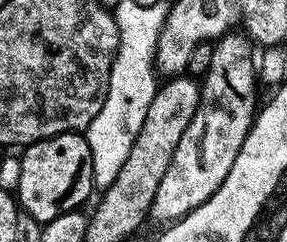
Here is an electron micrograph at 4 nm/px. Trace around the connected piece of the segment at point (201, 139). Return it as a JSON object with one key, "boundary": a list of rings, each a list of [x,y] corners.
{"boundary":[[[231,32],[223,35],[213,50],[212,61],[201,81],[200,104],[191,124],[176,146],[172,162],[164,172],[156,197],[152,200],[149,219],[166,226],[194,211],[215,194],[239,155],[251,124],[256,117],[256,62],[252,60],[252,44],[245,35]]]}

